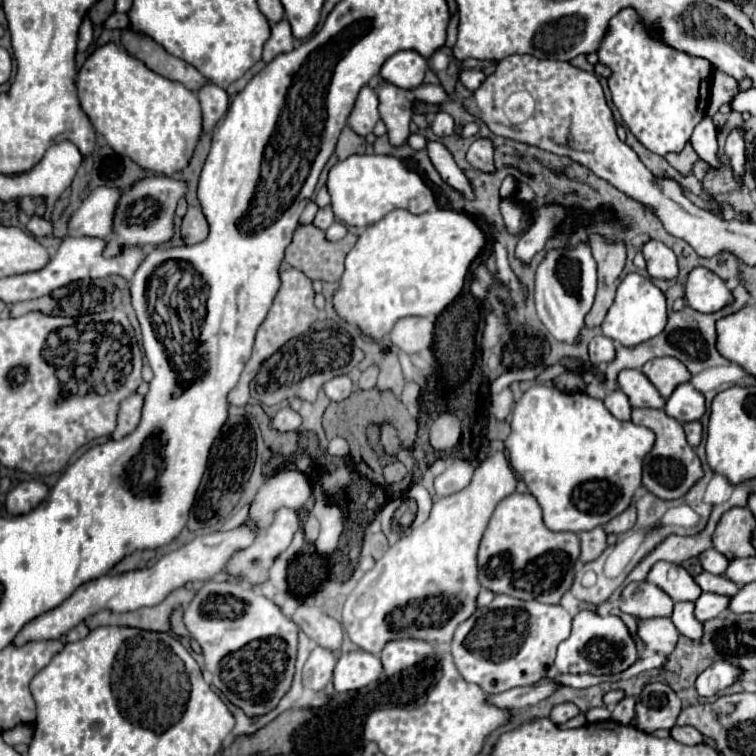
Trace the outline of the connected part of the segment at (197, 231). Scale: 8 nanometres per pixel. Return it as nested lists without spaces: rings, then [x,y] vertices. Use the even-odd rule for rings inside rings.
[[[188,207],[188,213],[182,219],[182,241],[184,243],[200,243],[208,237],[206,217],[200,207]]]

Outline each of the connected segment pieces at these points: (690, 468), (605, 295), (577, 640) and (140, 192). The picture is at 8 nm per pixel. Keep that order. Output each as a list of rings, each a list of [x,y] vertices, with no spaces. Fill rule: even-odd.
[[[632,409],[632,423],[648,427],[656,435],[656,443],[644,459],[642,485],[660,499],[682,497],[694,485],[694,481],[698,481],[702,477],[700,459],[694,453],[694,449],[688,445],[682,425],[676,419],[668,417],[664,413],[664,409]]]
[[[590,235],[590,247],[598,267],[598,291],[592,309],[584,319],[584,325],[588,329],[598,329],[606,317],[608,307],[614,301],[618,277],[626,263],[626,247],[624,243],[612,243],[612,245],[604,243],[598,235]]]
[[[580,611],[572,619],[572,633],[558,645],[554,667],[560,673],[620,673],[636,661],[636,645],[626,625],[616,615],[596,615],[594,611]]]
[[[150,177],[134,183],[130,189],[126,189],[120,197],[116,217],[114,217],[114,235],[108,239],[106,257],[114,257],[120,253],[122,245],[154,245],[164,243],[172,237],[172,219],[176,201],[184,197],[188,191],[186,181],[172,179],[172,177]]]

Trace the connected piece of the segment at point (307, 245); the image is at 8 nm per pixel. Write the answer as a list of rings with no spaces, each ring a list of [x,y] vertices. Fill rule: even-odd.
[[[314,225],[298,227],[286,249],[286,261],[310,279],[338,281],[344,269],[344,257],[354,247],[356,235],[348,233],[336,243],[328,243]]]

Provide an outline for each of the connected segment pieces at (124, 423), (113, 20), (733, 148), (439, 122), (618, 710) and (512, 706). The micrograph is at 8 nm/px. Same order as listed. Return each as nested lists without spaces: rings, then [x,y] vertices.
[[[134,393],[126,401],[122,401],[122,405],[120,405],[118,427],[112,433],[112,439],[122,439],[122,437],[130,435],[138,427],[140,415],[142,415],[142,397],[138,393]]]
[[[112,13],[104,23],[106,29],[126,29],[128,25],[130,25],[130,21],[128,21],[126,13]]]
[[[732,129],[726,139],[726,155],[732,159],[736,173],[744,171],[744,135],[740,129]]]
[[[438,111],[430,127],[432,127],[432,131],[434,131],[436,137],[446,137],[446,135],[450,135],[454,131],[454,119],[448,113]]]
[[[624,697],[624,699],[612,709],[612,719],[614,719],[616,723],[628,725],[630,719],[634,717],[634,703],[636,703],[634,697]]]
[[[546,675],[542,677],[540,681],[536,683],[530,683],[530,685],[524,685],[524,687],[514,687],[506,693],[498,693],[498,695],[492,695],[490,697],[490,703],[502,707],[502,709],[510,709],[510,711],[518,711],[522,707],[528,707],[528,705],[536,705],[538,701],[542,699],[548,699],[554,691],[558,691],[562,685]]]

